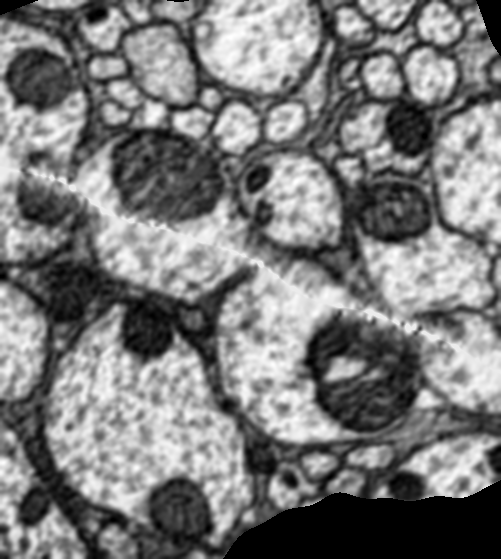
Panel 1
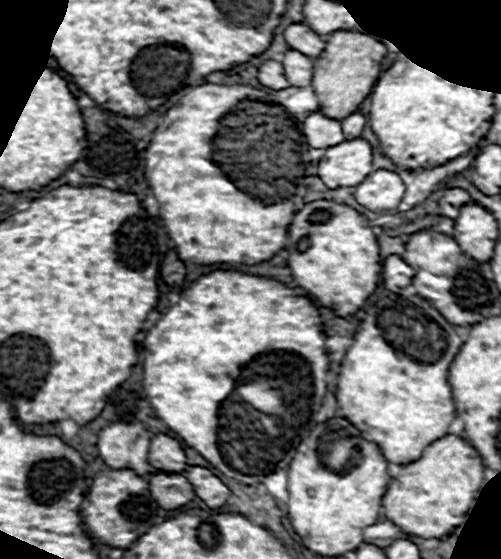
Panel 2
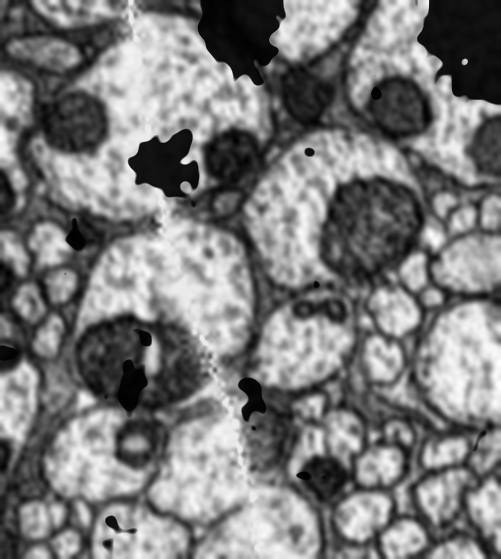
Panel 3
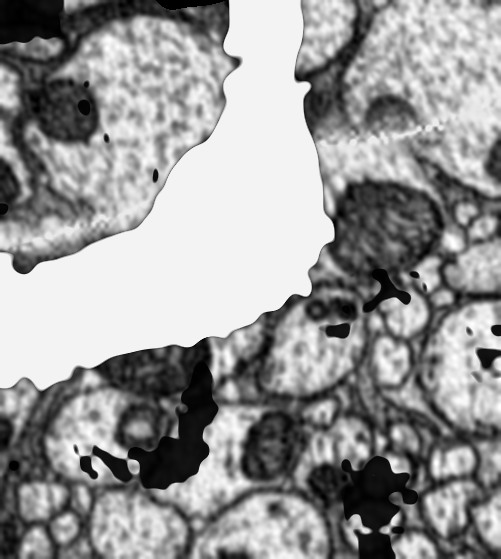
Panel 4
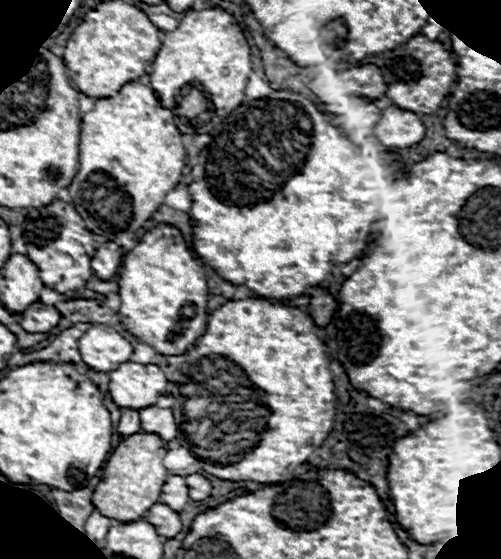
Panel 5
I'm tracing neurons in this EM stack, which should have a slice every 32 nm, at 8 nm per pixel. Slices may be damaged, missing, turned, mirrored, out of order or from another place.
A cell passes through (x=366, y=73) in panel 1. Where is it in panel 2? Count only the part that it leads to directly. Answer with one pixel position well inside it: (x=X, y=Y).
(x=476, y=232)

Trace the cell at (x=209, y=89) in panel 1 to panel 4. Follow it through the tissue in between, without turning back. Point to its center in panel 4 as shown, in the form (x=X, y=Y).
(x=443, y=298)

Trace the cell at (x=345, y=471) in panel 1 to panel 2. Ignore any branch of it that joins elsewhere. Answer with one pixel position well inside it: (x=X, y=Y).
(x=171, y=490)

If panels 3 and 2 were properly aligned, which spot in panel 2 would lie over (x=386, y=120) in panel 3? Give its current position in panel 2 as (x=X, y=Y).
(x=165, y=86)

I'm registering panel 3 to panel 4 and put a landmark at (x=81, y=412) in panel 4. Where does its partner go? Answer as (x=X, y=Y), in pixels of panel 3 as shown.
(x=78, y=432)

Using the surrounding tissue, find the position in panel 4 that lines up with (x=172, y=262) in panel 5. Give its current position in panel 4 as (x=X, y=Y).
(x=286, y=355)

